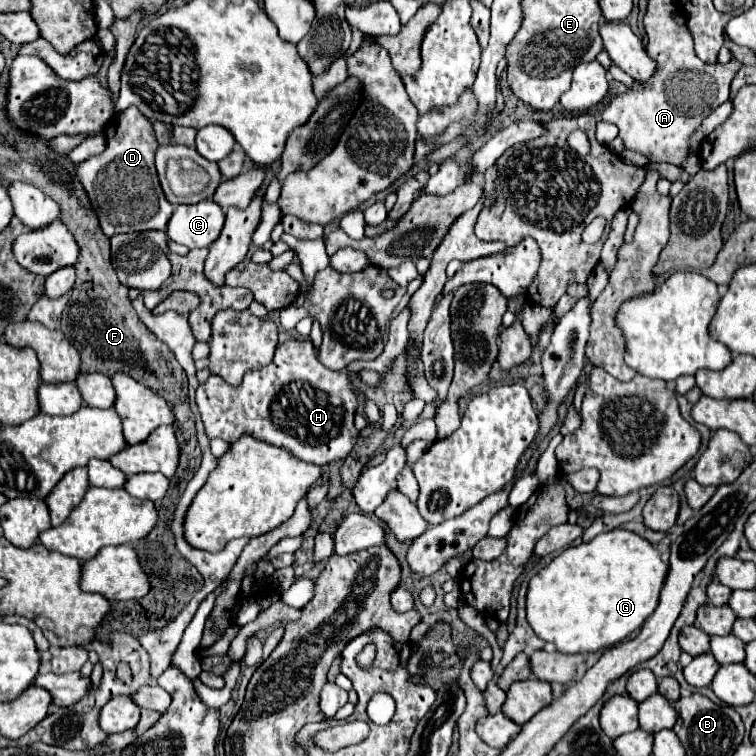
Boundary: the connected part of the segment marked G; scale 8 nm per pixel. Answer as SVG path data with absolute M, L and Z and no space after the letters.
M622 528L598 534L586 544L566 548L536 576L532 576L526 594L528 624L538 638L552 642L556 650L564 654L586 654L610 648L640 628L644 620L656 610L666 572L668 564L660 558L658 550L638 534Z

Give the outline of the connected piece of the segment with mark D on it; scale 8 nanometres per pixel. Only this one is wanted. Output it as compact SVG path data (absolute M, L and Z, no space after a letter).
M134 106L114 114L104 128L106 150L98 156L76 164L76 178L84 186L88 200L98 214L100 228L106 236L144 230L166 230L174 204L166 200L154 168L158 148L152 122Z

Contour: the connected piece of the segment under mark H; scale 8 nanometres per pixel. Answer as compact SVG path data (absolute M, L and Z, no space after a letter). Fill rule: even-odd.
M406 306L390 322L390 338L386 342L384 354L372 362L356 360L340 372L332 372L320 364L318 352L310 338L290 338L276 348L274 360L268 366L260 370L248 370L242 378L242 384L238 386L232 386L224 378L212 374L196 388L196 404L206 436L222 438L224 442L232 444L240 436L250 434L266 444L288 450L298 460L306 460L316 466L326 466L334 460L346 458L358 438L358 430L354 428L356 388L350 384L346 372L360 372L362 368L384 372L396 356L404 354L410 316L412 310Z

